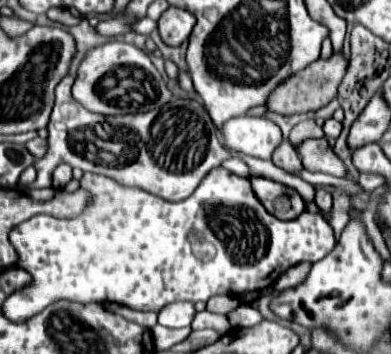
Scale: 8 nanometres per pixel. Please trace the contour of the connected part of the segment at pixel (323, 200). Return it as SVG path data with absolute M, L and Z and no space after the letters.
M319 188L317 192L315 192L315 204L317 204L317 208L321 210L321 214L329 214L331 212L331 206L333 206L333 198L331 198L331 194L325 190L325 188Z

